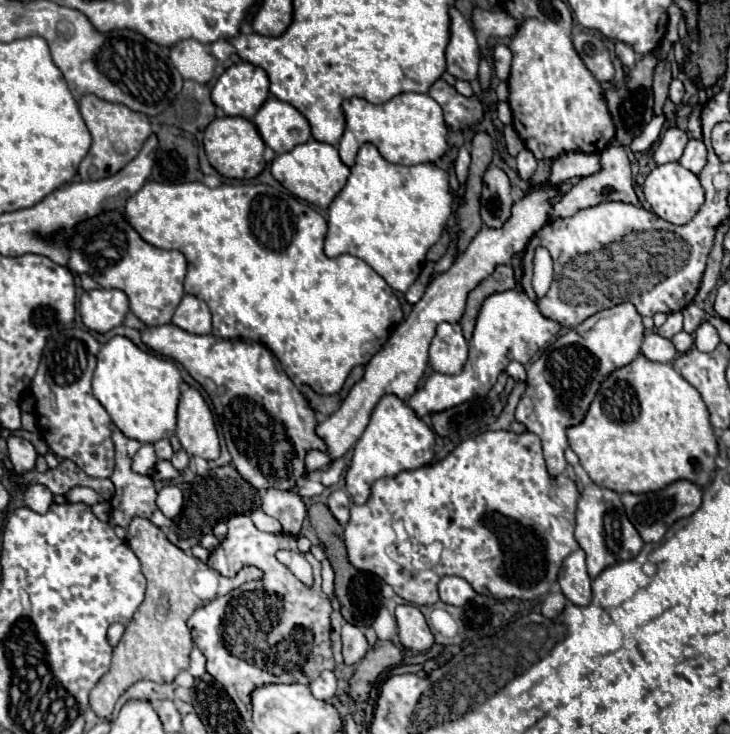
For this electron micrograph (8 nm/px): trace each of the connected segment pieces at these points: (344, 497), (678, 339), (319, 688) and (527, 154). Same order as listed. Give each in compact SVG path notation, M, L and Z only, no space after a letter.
M332 492L328 496L328 502L326 506L330 508L330 512L334 514L334 518L340 522L340 524L346 524L346 520L350 520L350 512L348 512L348 506L350 506L350 498L346 492Z
M678 332L672 338L672 344L674 344L674 348L676 348L678 354L684 354L684 352L688 352L694 346L694 338L688 332Z
M330 670L322 672L322 676L318 676L318 680L314 680L314 684L310 684L310 690L318 700L330 702L336 696L336 676L334 676L334 672L330 672Z
M526 148L516 156L516 164L518 164L518 174L520 174L522 180L530 180L536 166L538 166L534 154L530 150L526 150Z

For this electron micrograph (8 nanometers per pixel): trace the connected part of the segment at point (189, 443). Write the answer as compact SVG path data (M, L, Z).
M186 388L178 404L176 436L182 448L206 460L220 456L220 440L214 426L214 416L196 388Z

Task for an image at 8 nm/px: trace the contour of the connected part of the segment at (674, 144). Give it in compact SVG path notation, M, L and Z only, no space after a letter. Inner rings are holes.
M678 126L668 128L668 130L662 134L658 148L654 150L654 162L656 162L656 164L678 162L680 156L682 156L682 152L684 152L686 142L688 142L686 130L678 128Z

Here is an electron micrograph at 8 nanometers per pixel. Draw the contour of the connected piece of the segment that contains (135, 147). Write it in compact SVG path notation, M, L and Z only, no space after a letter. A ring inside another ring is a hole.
M92 94L82 96L80 112L92 134L92 146L90 146L84 162L80 162L80 168L78 168L78 174L82 180L102 180L102 178L114 176L142 150L142 144L152 134L150 120L146 114L134 112L134 110L126 108L124 104L110 104Z

